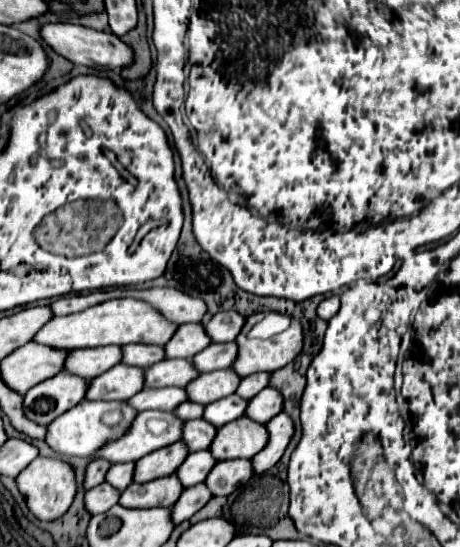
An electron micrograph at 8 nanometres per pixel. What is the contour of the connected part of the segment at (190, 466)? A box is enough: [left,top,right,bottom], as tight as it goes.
[177,450,217,488]

